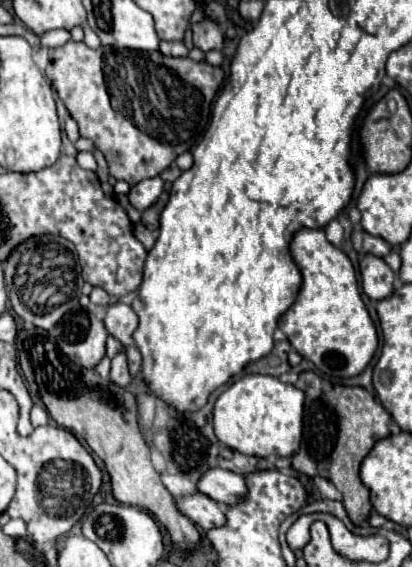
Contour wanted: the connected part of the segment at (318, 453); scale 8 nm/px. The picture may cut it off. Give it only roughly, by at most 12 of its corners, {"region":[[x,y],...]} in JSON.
{"region":[[313,371],[293,469],[327,477],[355,525],[371,513],[359,465],[391,415],[363,387]]}

